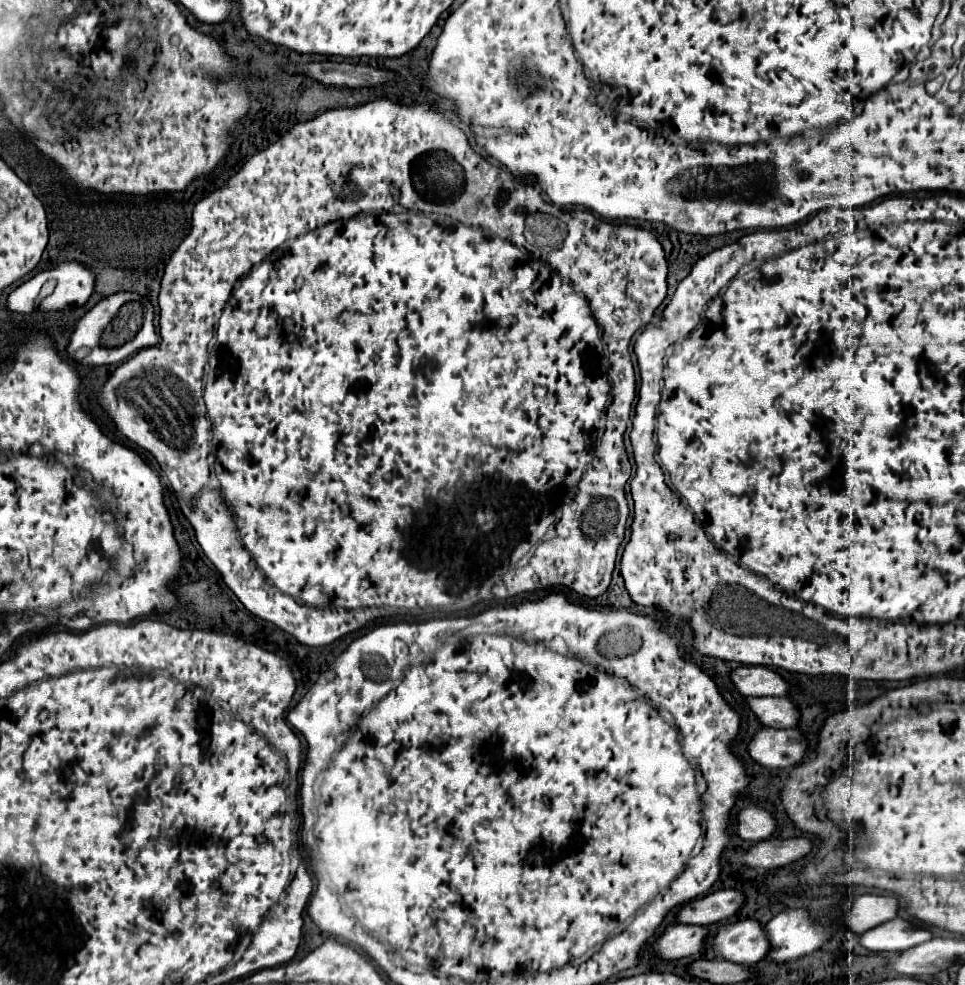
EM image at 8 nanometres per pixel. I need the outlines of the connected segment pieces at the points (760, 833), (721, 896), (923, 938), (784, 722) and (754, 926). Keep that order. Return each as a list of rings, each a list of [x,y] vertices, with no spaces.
[[[745,806],[737,812],[735,834],[739,838],[749,842],[759,842],[769,838],[773,830],[775,830],[775,820],[767,810],[759,806]]]
[[[717,890],[713,894],[701,896],[685,904],[673,924],[697,924],[707,926],[713,922],[721,922],[729,916],[733,916],[743,904],[743,894],[737,890]]]
[[[893,918],[861,934],[859,944],[871,952],[901,952],[927,942],[929,938],[933,938],[929,930],[921,930],[907,920]]]
[[[747,698],[747,704],[765,726],[793,728],[799,720],[799,712],[789,698]]]
[[[737,920],[719,926],[711,946],[717,956],[745,966],[763,960],[769,950],[765,928],[757,920]]]

